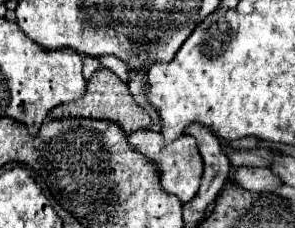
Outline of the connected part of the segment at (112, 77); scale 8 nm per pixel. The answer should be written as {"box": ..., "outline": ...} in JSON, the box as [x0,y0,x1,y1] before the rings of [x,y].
{"box":[49,69,151,135],"outline":[[[99,69],[93,79],[87,83],[87,93],[81,101],[69,103],[69,105],[59,105],[49,113],[49,119],[65,119],[65,117],[91,117],[91,119],[107,119],[117,125],[121,125],[125,135],[131,135],[133,131],[139,129],[149,129],[151,127],[151,117],[143,107],[139,107],[133,101],[133,95],[127,89],[127,83],[123,83],[115,73],[109,69]]]}

